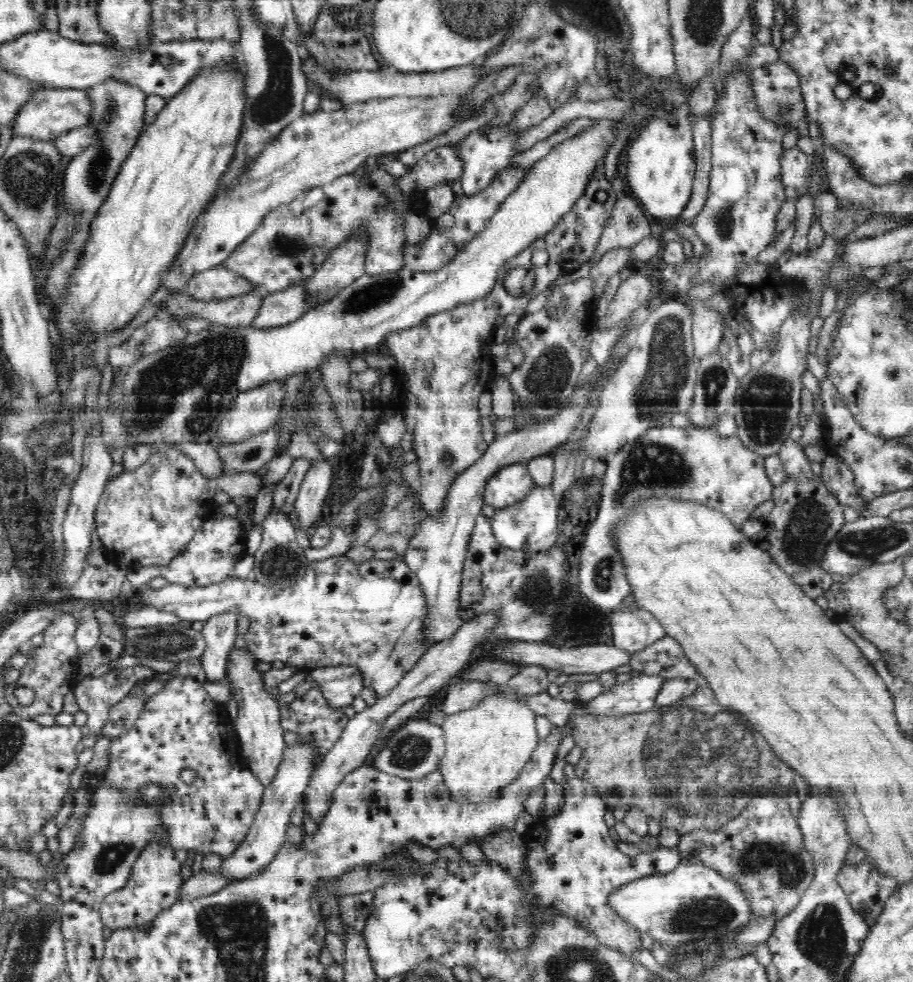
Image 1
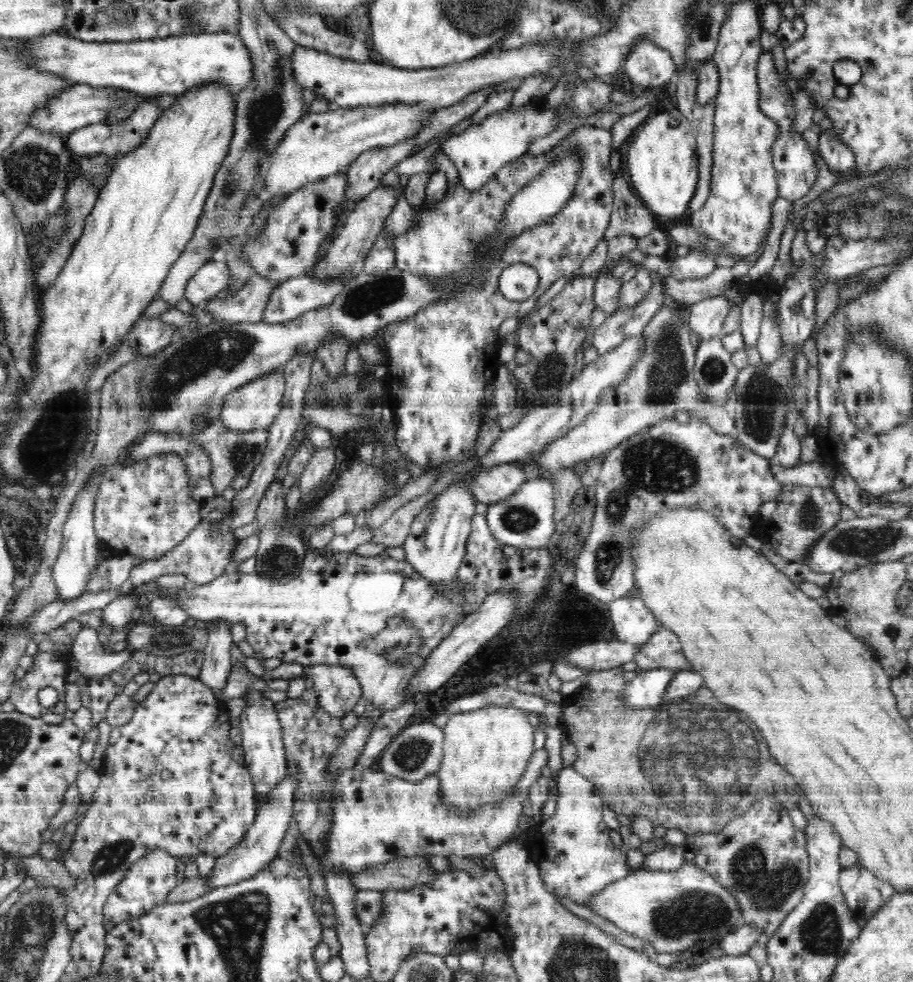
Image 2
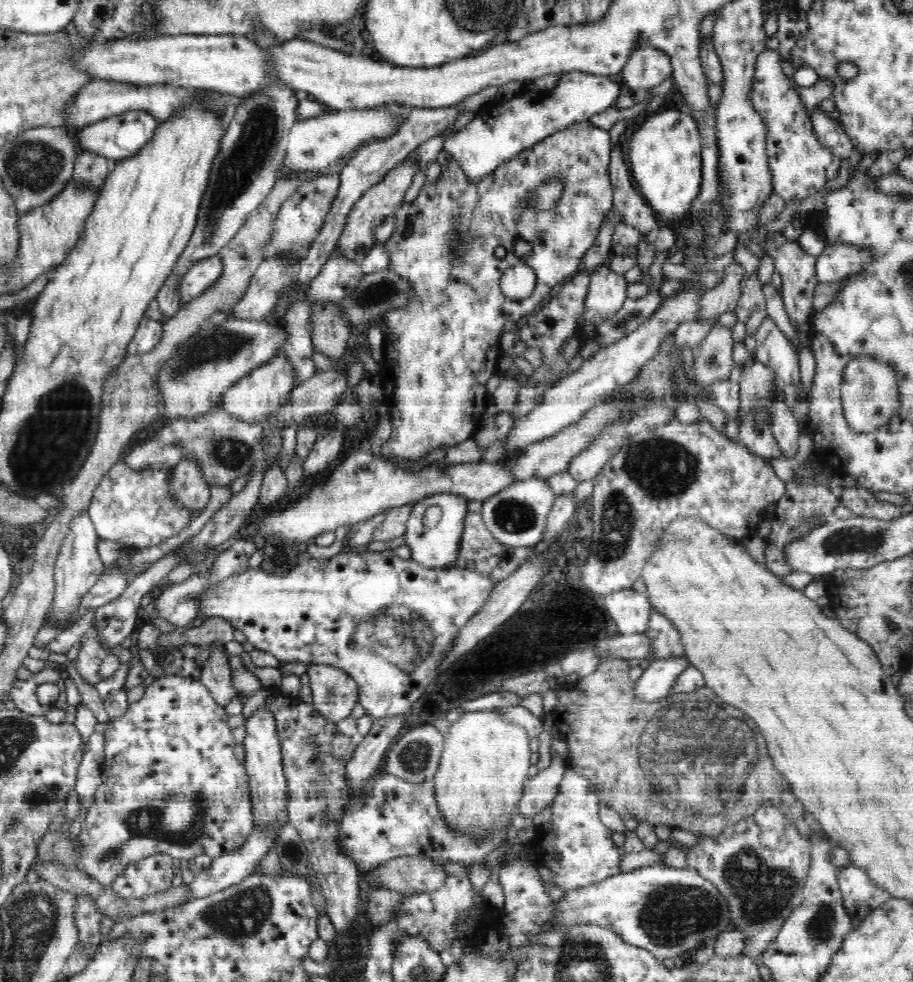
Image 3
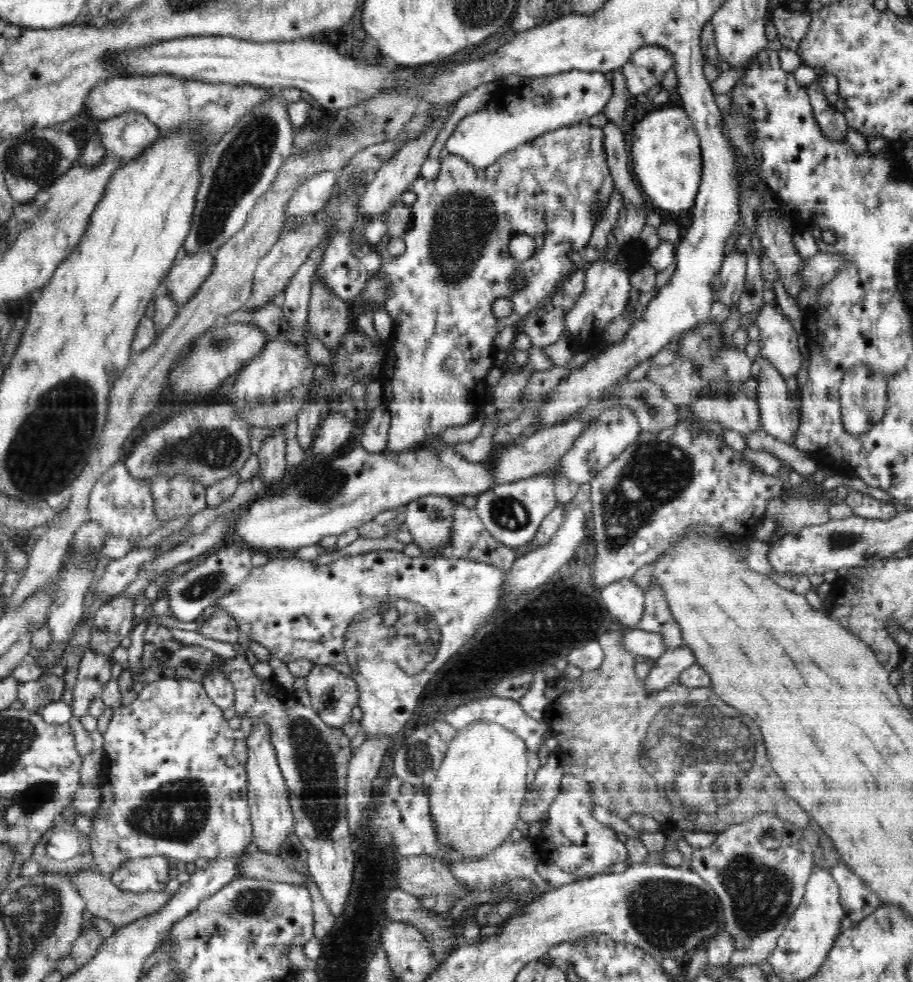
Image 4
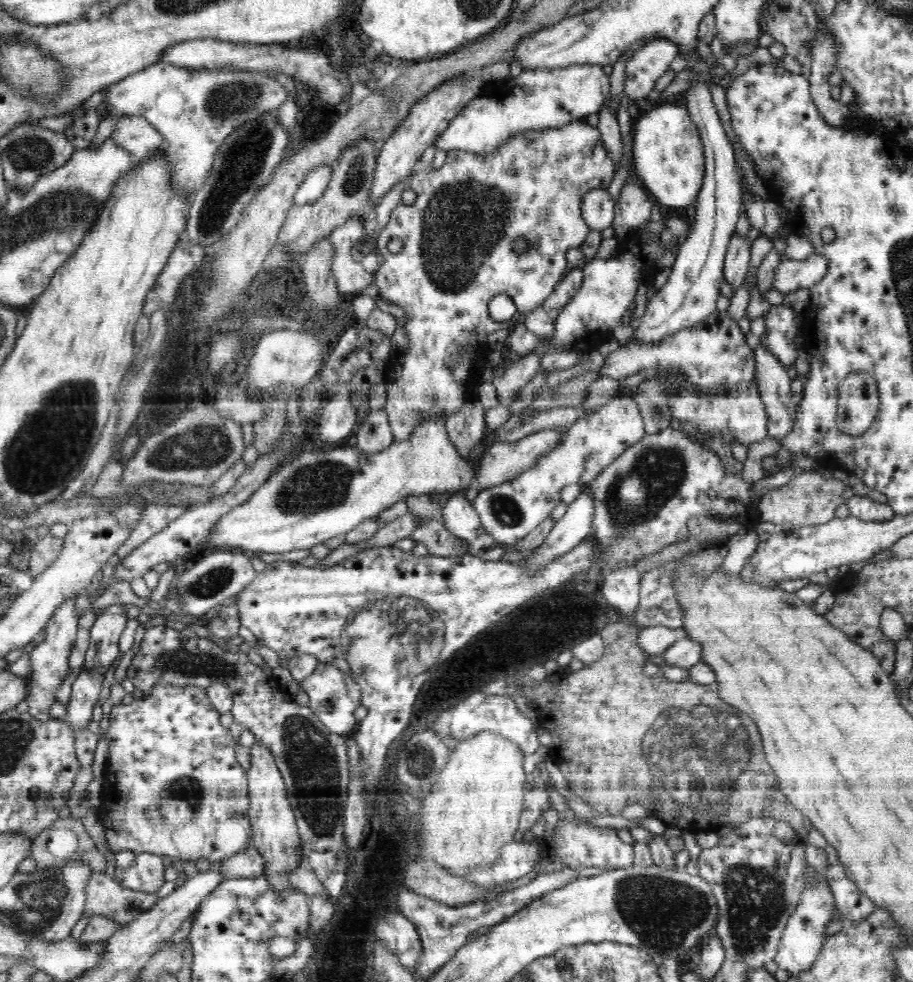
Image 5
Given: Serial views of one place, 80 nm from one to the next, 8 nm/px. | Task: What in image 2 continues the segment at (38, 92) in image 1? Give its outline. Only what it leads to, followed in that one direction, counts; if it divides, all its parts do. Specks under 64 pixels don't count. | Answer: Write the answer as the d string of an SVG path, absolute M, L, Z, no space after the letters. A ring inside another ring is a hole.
M88 84L72 85L70 88L62 90L58 96L54 96L44 108L34 110L28 127L40 129L40 131L56 132L60 137L66 139L73 130L81 129L83 126L91 124L102 123L110 112L120 108L126 102L126 98L130 98L130 96L135 98L135 104L138 105L142 104L144 100L155 100L159 104L160 112L163 113L164 110L167 110L174 104L178 95L154 95L147 97L134 91L124 91L124 89L115 89L114 87L89 86Z

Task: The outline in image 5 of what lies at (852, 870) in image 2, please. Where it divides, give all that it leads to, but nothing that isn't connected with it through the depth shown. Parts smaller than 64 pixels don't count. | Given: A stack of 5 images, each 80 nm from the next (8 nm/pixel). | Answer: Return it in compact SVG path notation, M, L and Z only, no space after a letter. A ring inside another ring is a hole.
M840 862L834 865L828 864L823 874L832 891L837 912L841 916L828 927L826 930L828 935L837 934L848 924L856 924L874 912L876 906L872 900L862 894L854 881L846 876Z

